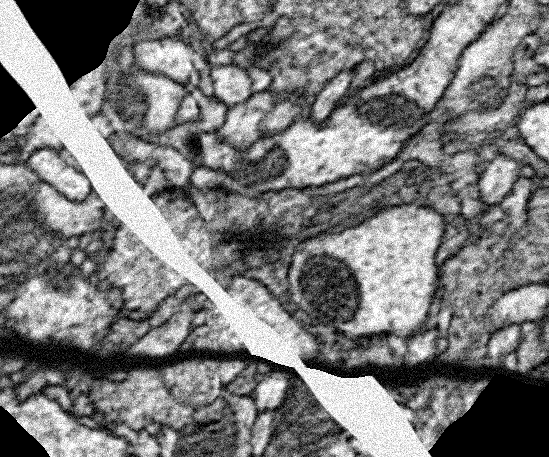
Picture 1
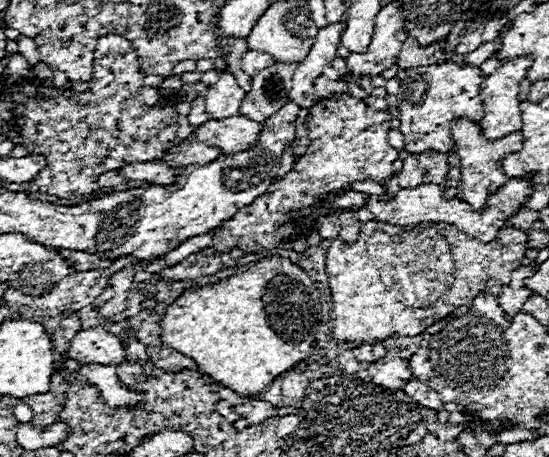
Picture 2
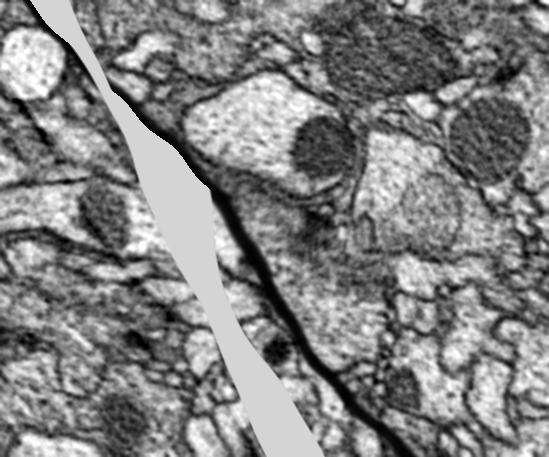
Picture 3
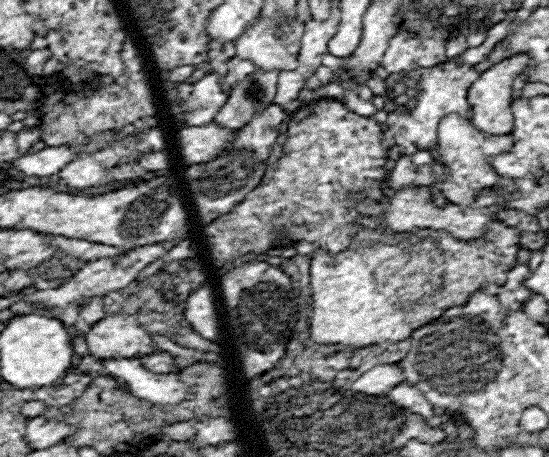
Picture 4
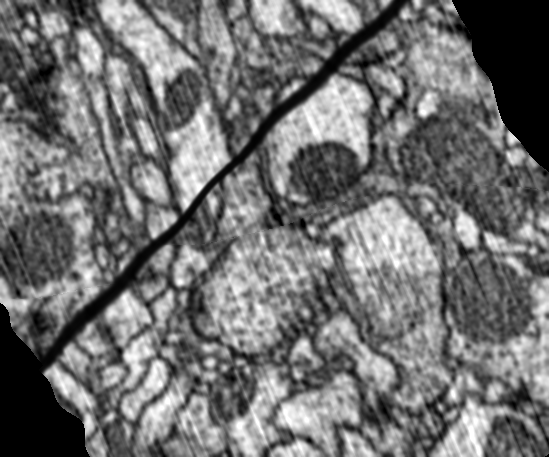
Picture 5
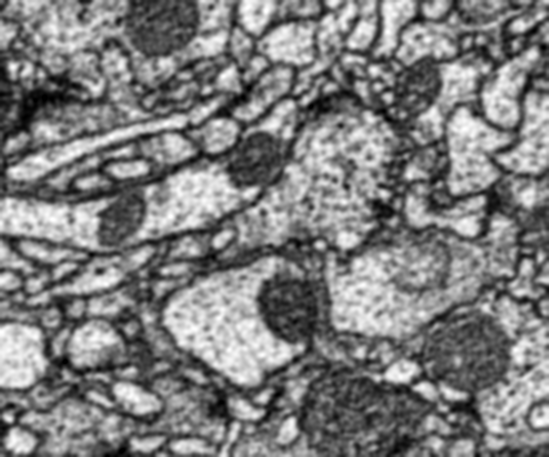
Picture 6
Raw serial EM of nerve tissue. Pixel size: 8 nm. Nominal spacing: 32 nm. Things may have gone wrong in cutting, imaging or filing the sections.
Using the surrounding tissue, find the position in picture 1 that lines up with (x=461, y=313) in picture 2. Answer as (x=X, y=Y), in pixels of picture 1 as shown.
(x=189, y=431)

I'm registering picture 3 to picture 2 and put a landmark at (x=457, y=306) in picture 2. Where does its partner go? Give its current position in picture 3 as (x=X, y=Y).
(x=469, y=185)

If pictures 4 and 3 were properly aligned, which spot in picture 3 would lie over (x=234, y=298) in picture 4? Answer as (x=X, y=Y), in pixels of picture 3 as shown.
(x=289, y=160)

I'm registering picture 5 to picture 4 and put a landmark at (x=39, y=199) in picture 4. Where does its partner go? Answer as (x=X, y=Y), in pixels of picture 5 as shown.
(x=116, y=25)

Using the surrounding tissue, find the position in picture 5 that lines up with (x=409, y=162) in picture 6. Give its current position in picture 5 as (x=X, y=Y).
(x=292, y=350)

